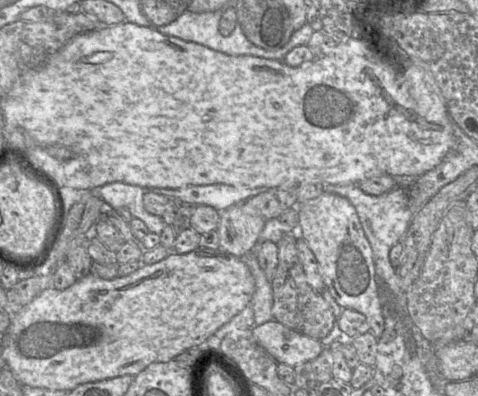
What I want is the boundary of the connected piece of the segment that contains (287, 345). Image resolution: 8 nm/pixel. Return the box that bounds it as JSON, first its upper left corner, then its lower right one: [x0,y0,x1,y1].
[253,319,323,367]

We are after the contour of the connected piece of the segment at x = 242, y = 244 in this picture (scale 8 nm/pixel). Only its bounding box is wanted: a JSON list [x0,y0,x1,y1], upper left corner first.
[216,204,265,257]

